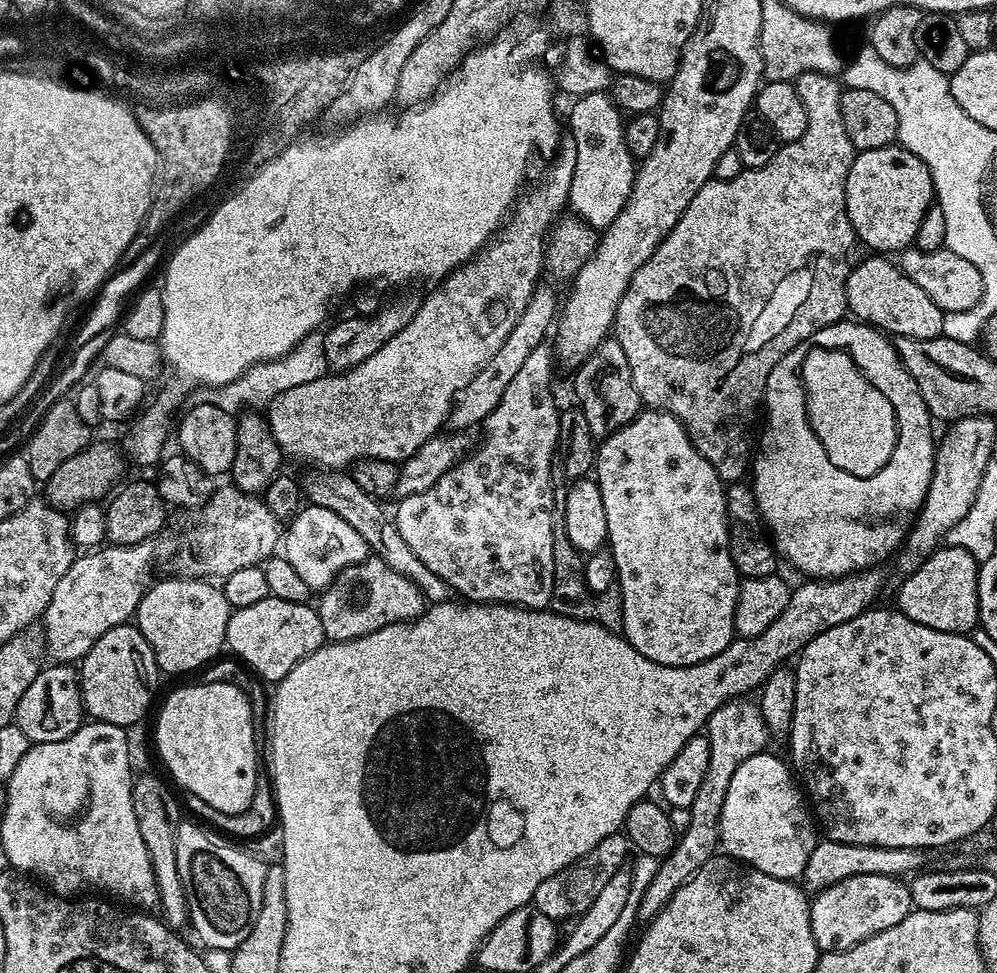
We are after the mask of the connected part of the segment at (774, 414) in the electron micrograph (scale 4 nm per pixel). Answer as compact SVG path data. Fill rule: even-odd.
M790 350L790 354L780 359L774 370L770 370L763 403L766 416L768 412L768 425L764 428L764 437L758 440L759 452L750 468L750 487L756 495L758 510L777 553L783 559L785 556L798 571L805 572L805 577L835 580L837 576L848 576L852 572L883 565L883 560L905 543L924 507L936 461L936 448L900 448L900 452L896 452L896 460L892 460L892 464L888 464L876 480L852 480L852 476L836 472L836 468L824 460L824 452L820 452L816 436L812 436L812 432L808 432L808 424L804 424L804 396L800 396L800 388L796 388L800 356L804 356L804 352Z

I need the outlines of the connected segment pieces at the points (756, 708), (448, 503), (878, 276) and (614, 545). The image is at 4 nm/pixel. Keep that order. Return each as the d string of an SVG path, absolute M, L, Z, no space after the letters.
M748 698L728 700L708 719L706 735L710 746L710 767L706 770L706 778L702 778L702 786L694 798L690 808L690 826L679 833L674 850L669 856L660 860L660 869L654 873L650 886L646 886L646 894L642 894L642 902L638 904L637 921L653 920L670 902L670 898L681 886L706 862L717 855L720 848L720 815L722 802L726 802L726 790L730 786L730 778L734 778L734 770L746 762L754 754L765 751L769 747L770 733L762 714L759 703Z
M542 343L534 350L530 350L530 355L526 357L526 362L522 362L522 367L518 369L518 374L506 386L506 394L502 394L502 402L488 415L486 429L488 437L484 441L477 443L472 451L464 457L460 463L455 464L449 472L430 490L422 490L422 494L410 494L399 501L396 512L394 511L394 523L398 534L402 534L402 539L410 545L410 550L422 558L438 578L442 578L450 587L453 593L460 592L465 601L478 604L515 604L517 608L538 608L547 609L553 603L556 591L556 575L554 574L554 530L557 525L552 521L552 507L557 507L558 500L552 497L552 468L554 472L554 461L558 456L558 445L560 442L560 413L561 409L556 408L556 396L552 393L552 360L554 364L554 352L547 343Z
M880 254L869 255L869 260L864 260L860 265L853 267L848 273L846 282L846 298L848 299L848 312L855 319L871 324L872 327L880 329L889 337L913 336L936 339L944 335L942 330L942 318L944 311L937 306L921 290L915 282L910 282L906 274L902 274L899 263L890 261Z
M644 410L633 420L621 424L620 429L612 435L603 437L596 449L596 463L594 465L594 479L598 490L602 490L602 506L606 510L606 530L608 531L607 547L611 549L616 567L616 579L624 607L624 639L646 658L659 664L681 668L694 666L714 658L714 654L722 654L728 643L736 636L734 626L734 610L738 602L738 594L742 577L740 571L734 566L734 558L730 554L728 541L728 493L725 481L720 479L718 470L706 462L700 451L694 446L692 437L684 428L684 424L676 416L663 410Z

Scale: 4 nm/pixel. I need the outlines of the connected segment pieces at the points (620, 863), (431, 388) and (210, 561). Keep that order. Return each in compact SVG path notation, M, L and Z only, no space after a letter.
M617 834L610 838L602 838L602 842L598 842L598 846L594 846L594 850L590 850L590 854L578 858L578 862L574 862L562 870L558 870L558 874L546 878L546 882L542 882L542 886L538 886L534 907L542 910L542 914L546 914L546 918L551 920L575 921L576 917L581 916L586 910L590 910L590 902L594 902L594 898L598 898L602 886L606 886L606 882L610 882L610 878L614 878L614 874L618 874L618 870L625 867L626 861L629 859L628 852L630 853L630 845L627 836Z
M571 142L565 144L565 148L557 154L556 161L549 166L548 173L532 189L529 187L517 199L500 231L471 260L467 260L448 276L444 277L442 282L437 283L433 287L436 289L428 297L425 295L421 299L418 314L414 314L412 321L398 334L394 334L394 338L390 338L390 342L386 342L386 346L382 346L382 350L378 350L378 354L370 354L370 358L366 358L366 362L362 362L362 366L356 366L354 370L343 374L326 374L314 382L302 382L302 386L293 386L290 390L286 390L285 393L278 394L276 400L266 408L266 419L277 445L285 457L290 458L290 456L293 456L296 460L309 460L310 463L317 464L320 467L317 469L320 470L344 470L349 467L347 464L352 464L355 460L364 459L403 462L409 460L431 436L437 435L443 429L440 427L446 424L446 421L451 417L452 406L456 403L456 397L463 393L467 384L478 374L478 370L482 370L491 362L494 354L498 354L502 342L506 342L506 338L510 338L510 330L514 330L514 326L518 326L518 318L522 318L522 314L526 310L526 306L530 302L534 290L541 283L540 272L542 276L542 273L545 271L544 250L548 246L548 234L551 232L553 224L560 219L562 213L568 208L570 182L574 178L576 145Z
M235 486L217 487L198 515L200 525L193 530L192 541L188 544L188 564L200 578L223 578L246 566L263 565L282 540L282 521L268 509L263 499Z

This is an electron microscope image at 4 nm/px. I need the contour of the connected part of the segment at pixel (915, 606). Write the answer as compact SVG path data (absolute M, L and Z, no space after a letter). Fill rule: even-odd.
M941 546L922 562L914 574L901 579L900 593L894 601L895 607L906 618L930 626L930 630L971 633L980 622L978 614L978 574L980 564L966 550Z

